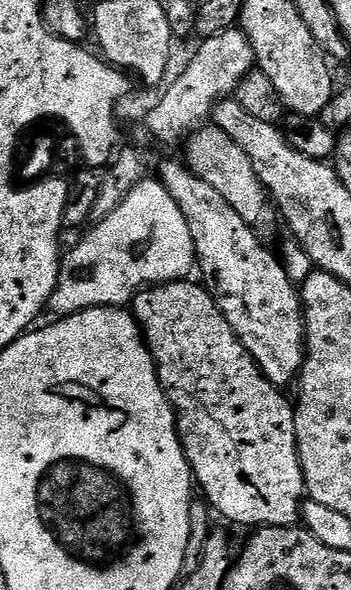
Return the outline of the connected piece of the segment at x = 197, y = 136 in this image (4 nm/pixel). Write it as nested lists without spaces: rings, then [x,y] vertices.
[[[211,123],[195,130],[187,138],[185,147],[184,161],[192,173],[214,187],[253,229],[265,231],[264,229],[271,227],[270,217],[272,213],[274,215],[274,211],[267,196],[267,189],[258,179],[254,165],[246,151],[242,151],[242,147]]]

